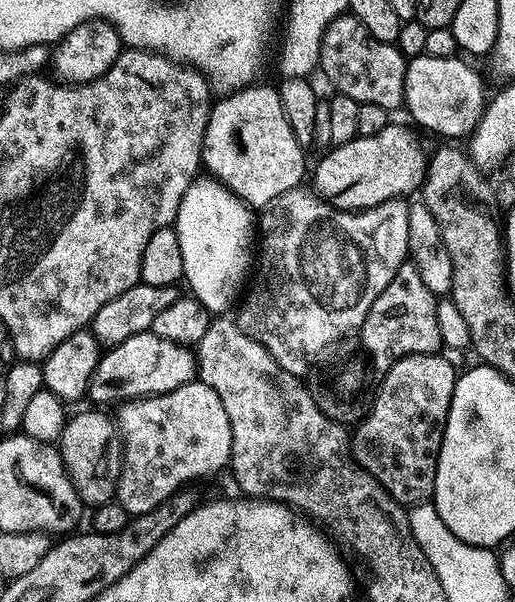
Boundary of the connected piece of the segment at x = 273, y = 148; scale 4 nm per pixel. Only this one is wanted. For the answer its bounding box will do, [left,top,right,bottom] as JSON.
[201,83,306,207]

